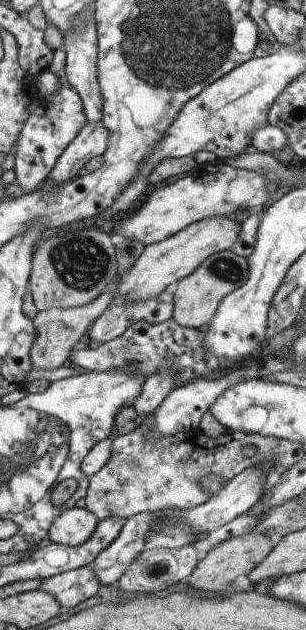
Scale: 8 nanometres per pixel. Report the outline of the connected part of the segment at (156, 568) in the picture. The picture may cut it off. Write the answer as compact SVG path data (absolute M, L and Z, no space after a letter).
M193 544L180 548L145 549L133 563L129 564L123 577L119 579L117 587L119 590L128 591L131 596L135 593L157 593L179 581L187 581L198 563L197 551Z

